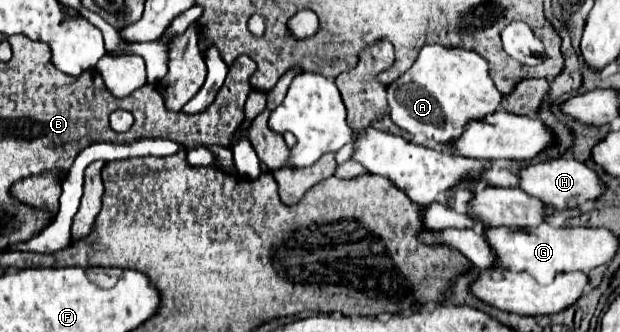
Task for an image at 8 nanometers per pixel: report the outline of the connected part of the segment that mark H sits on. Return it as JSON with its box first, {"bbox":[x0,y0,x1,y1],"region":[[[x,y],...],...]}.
{"bbox":[518,157,604,209],"region":[[[566,157],[546,159],[540,163],[530,163],[526,167],[520,167],[518,187],[530,193],[532,197],[540,199],[544,205],[552,205],[554,209],[572,209],[574,205],[594,201],[604,193],[604,187],[592,169],[588,169],[584,163],[576,159],[566,159]]]}

